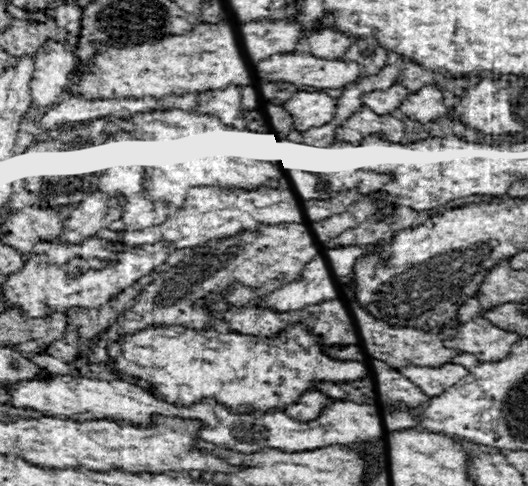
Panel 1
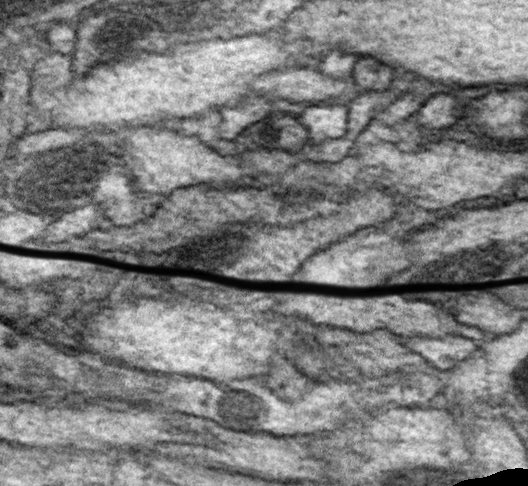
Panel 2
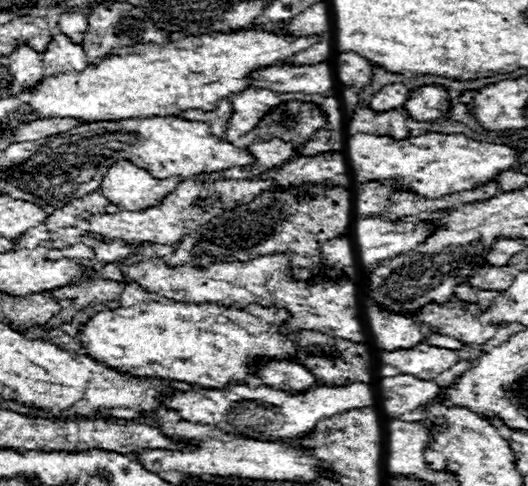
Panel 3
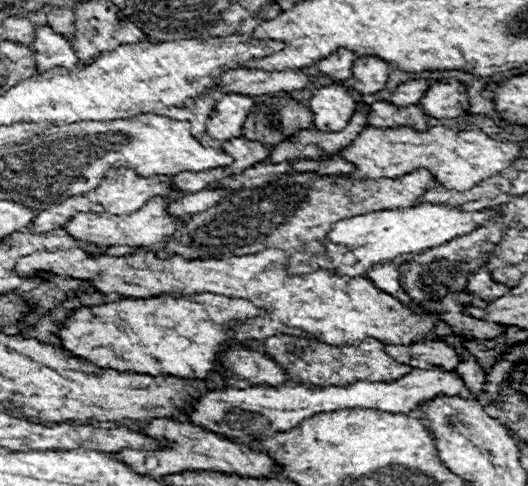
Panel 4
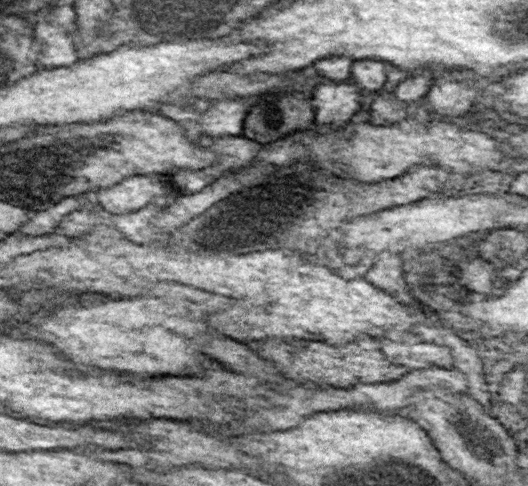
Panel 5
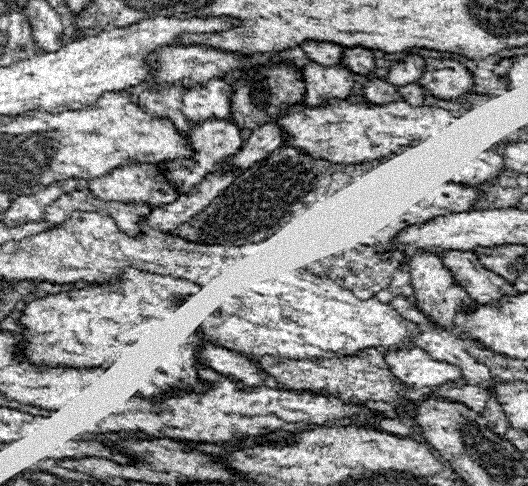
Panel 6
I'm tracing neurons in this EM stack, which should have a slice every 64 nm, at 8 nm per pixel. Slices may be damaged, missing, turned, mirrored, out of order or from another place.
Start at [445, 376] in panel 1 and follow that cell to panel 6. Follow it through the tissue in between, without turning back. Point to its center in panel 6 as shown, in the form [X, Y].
[413, 367]

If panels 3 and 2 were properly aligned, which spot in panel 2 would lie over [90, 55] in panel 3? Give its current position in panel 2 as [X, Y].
[79, 64]

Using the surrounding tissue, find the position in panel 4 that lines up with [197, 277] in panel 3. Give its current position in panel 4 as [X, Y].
[184, 278]

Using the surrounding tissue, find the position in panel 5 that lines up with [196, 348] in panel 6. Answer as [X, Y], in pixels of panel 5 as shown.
[187, 335]

